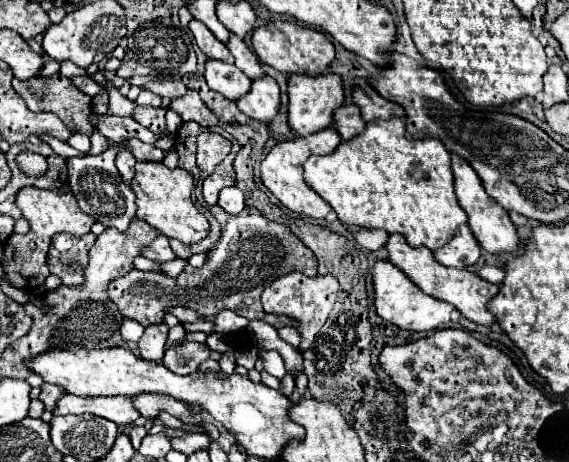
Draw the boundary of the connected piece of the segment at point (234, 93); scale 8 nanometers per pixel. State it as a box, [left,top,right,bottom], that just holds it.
[204,60,252,102]

